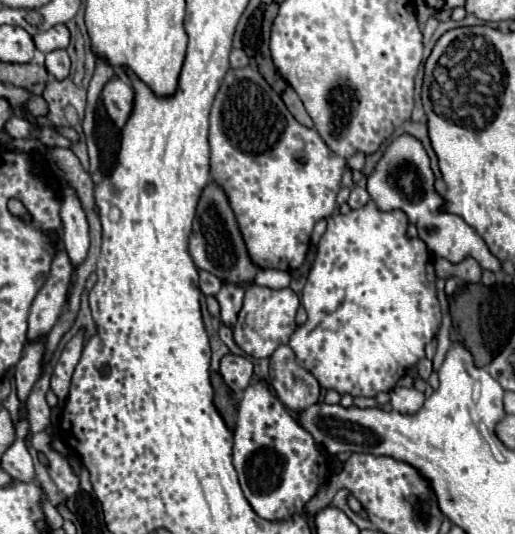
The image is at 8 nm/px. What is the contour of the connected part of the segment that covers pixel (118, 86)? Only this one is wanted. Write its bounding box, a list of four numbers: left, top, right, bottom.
[102,75,134,129]

